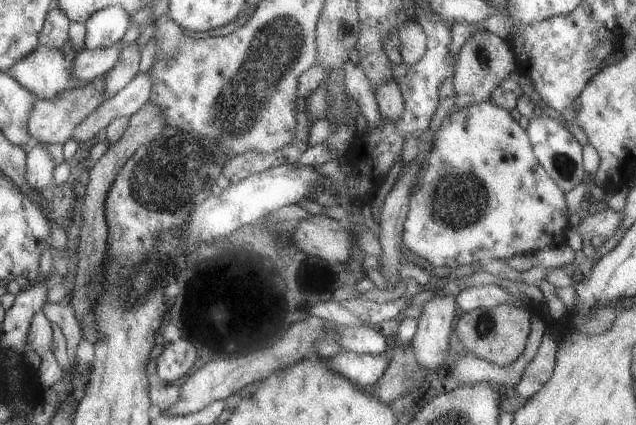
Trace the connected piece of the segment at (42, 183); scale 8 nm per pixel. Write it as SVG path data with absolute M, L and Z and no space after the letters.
M31 144L25 159L24 179L27 185L42 192L49 190L53 183L52 173L55 166L51 155L45 149L45 144Z

